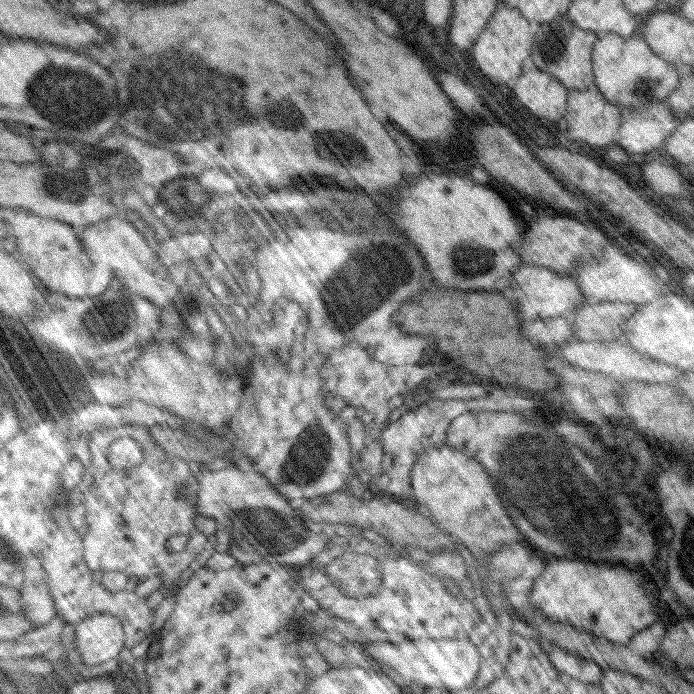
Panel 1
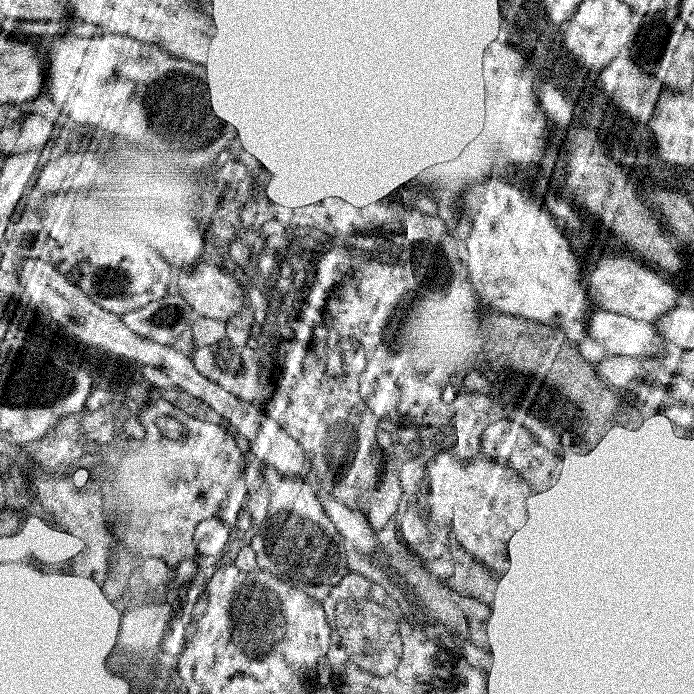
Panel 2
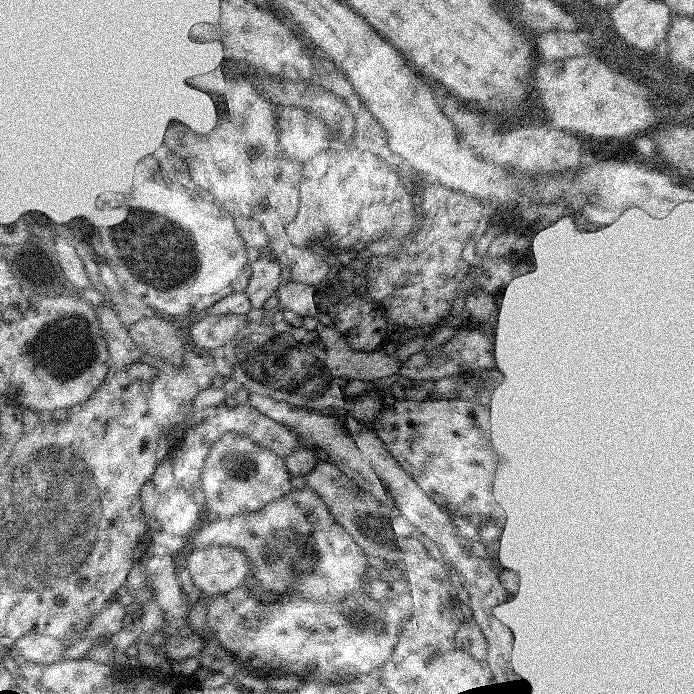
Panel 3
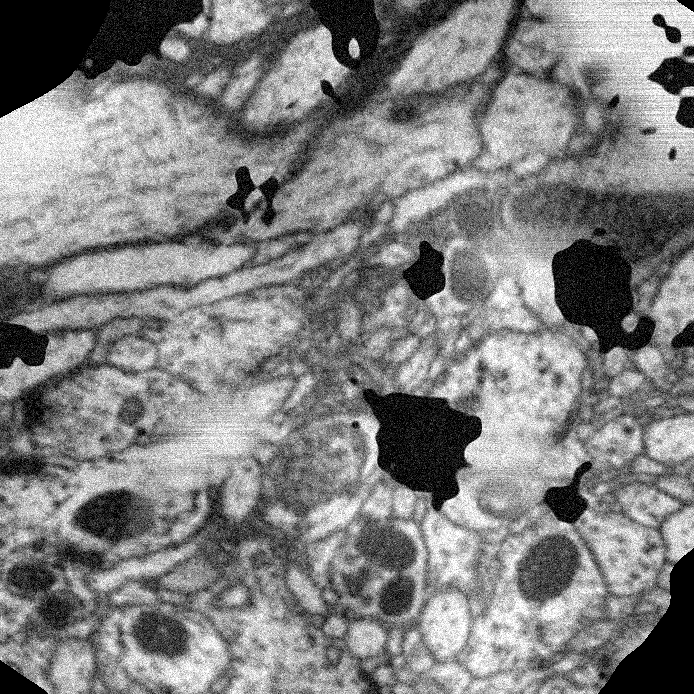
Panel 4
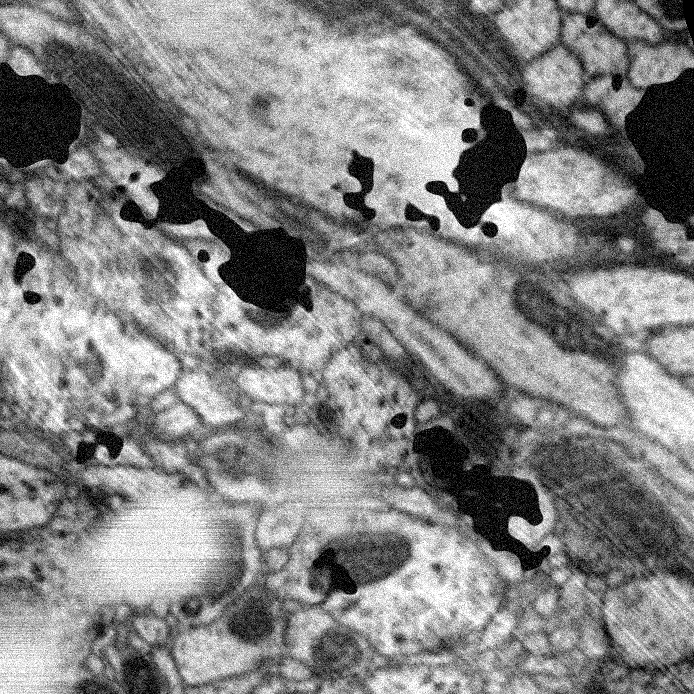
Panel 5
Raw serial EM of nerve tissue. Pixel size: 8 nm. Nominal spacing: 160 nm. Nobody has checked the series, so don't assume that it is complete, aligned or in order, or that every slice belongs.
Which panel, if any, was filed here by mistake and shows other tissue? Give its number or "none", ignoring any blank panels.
none

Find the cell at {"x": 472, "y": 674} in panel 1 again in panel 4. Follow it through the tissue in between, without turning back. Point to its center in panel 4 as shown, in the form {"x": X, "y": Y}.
{"x": 677, "y": 437}

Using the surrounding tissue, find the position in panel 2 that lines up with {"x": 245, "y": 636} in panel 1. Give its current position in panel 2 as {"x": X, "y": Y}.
{"x": 267, "y": 673}

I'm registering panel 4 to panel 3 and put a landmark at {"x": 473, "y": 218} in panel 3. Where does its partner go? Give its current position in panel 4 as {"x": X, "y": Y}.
{"x": 318, "y": 249}

